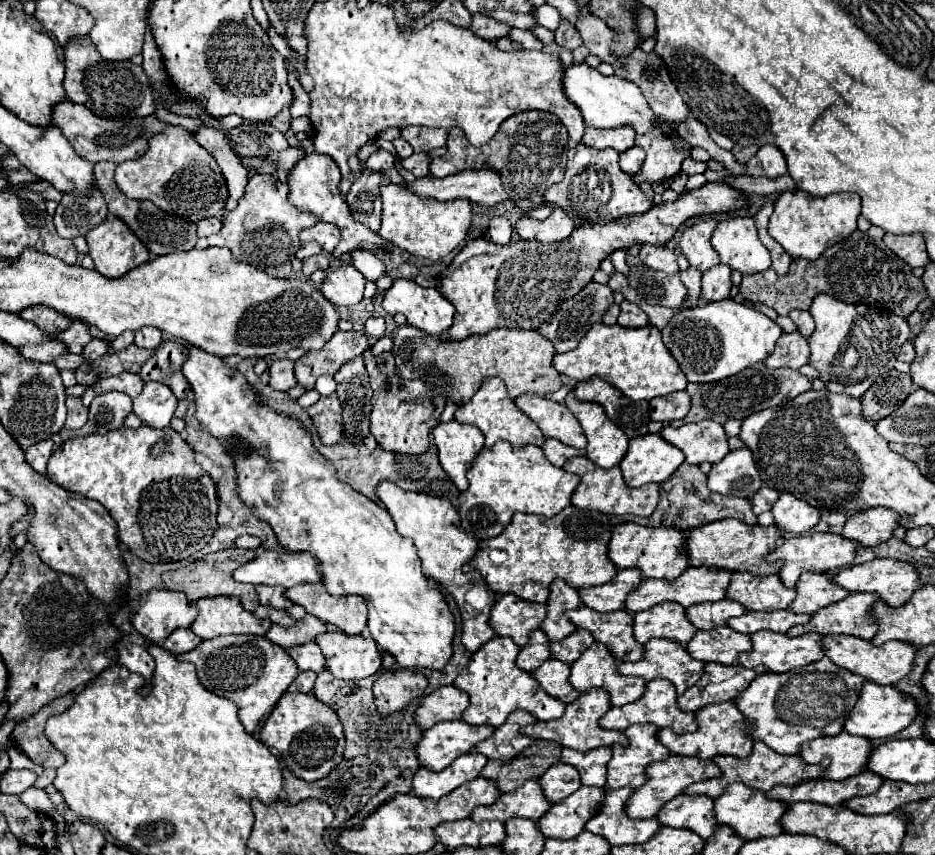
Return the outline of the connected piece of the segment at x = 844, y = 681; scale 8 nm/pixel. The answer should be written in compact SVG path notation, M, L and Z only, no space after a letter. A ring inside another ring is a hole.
M827 657L791 669L787 673L765 673L753 679L751 685L735 699L735 705L749 721L749 733L755 741L763 741L767 747L781 755L795 755L801 745L843 731L849 711L859 701L859 693L865 679L843 667L837 667Z

